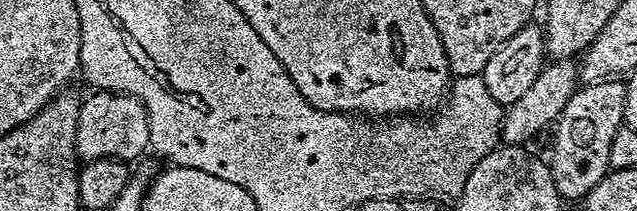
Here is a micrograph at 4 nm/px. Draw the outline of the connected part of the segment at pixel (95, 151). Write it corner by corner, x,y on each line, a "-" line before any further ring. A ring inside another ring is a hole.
94,90
89,93
91,96
81,101
78,109
78,135
76,137
76,152
83,161
101,160
113,154
118,158
134,156
148,144
150,127
146,122
146,107
136,96
129,96
126,92
108,92
105,90

